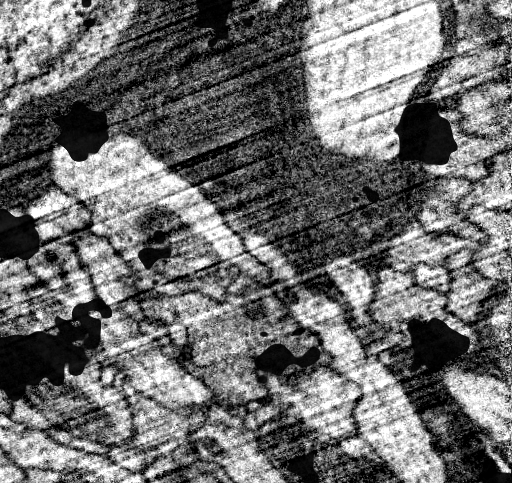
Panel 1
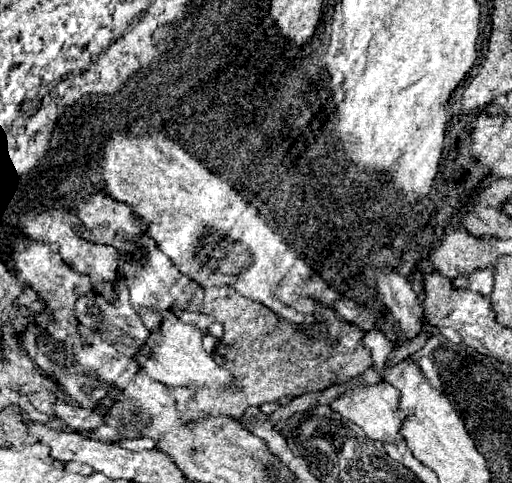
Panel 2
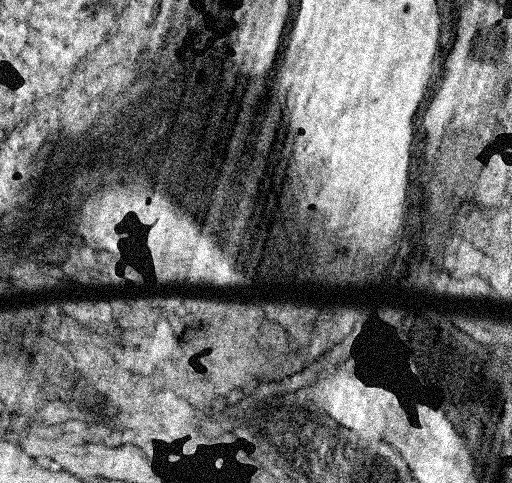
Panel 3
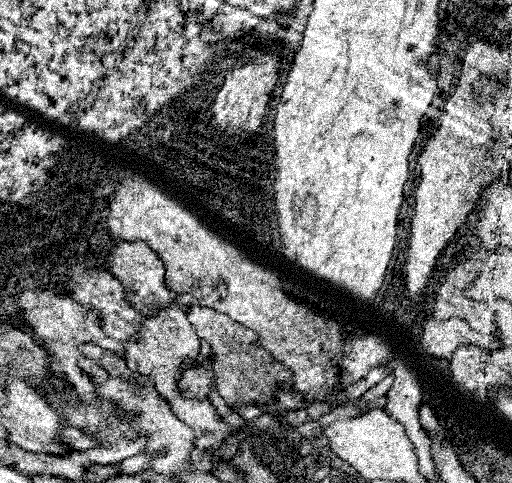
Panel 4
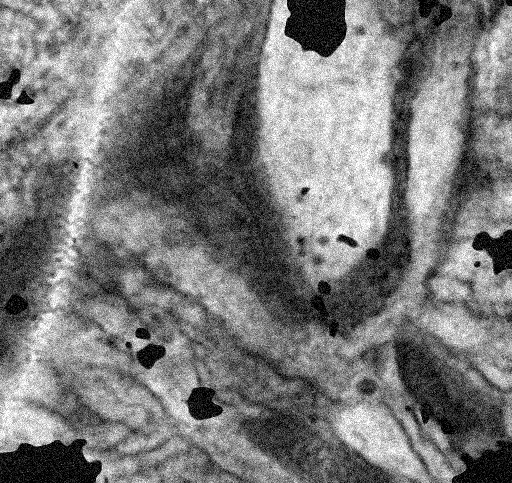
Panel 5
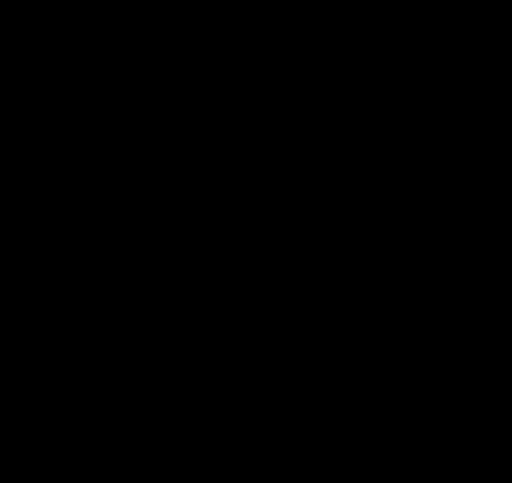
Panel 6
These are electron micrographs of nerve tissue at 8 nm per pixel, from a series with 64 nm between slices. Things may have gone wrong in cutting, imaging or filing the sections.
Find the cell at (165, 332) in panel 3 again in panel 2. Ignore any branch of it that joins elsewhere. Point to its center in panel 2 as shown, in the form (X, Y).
(175, 357)

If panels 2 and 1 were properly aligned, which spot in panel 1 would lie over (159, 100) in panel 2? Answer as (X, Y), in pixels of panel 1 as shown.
(123, 106)

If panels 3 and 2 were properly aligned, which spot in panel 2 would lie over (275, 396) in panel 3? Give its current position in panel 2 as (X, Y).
(308, 406)

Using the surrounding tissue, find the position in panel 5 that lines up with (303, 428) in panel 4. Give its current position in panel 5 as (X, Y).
(298, 411)

